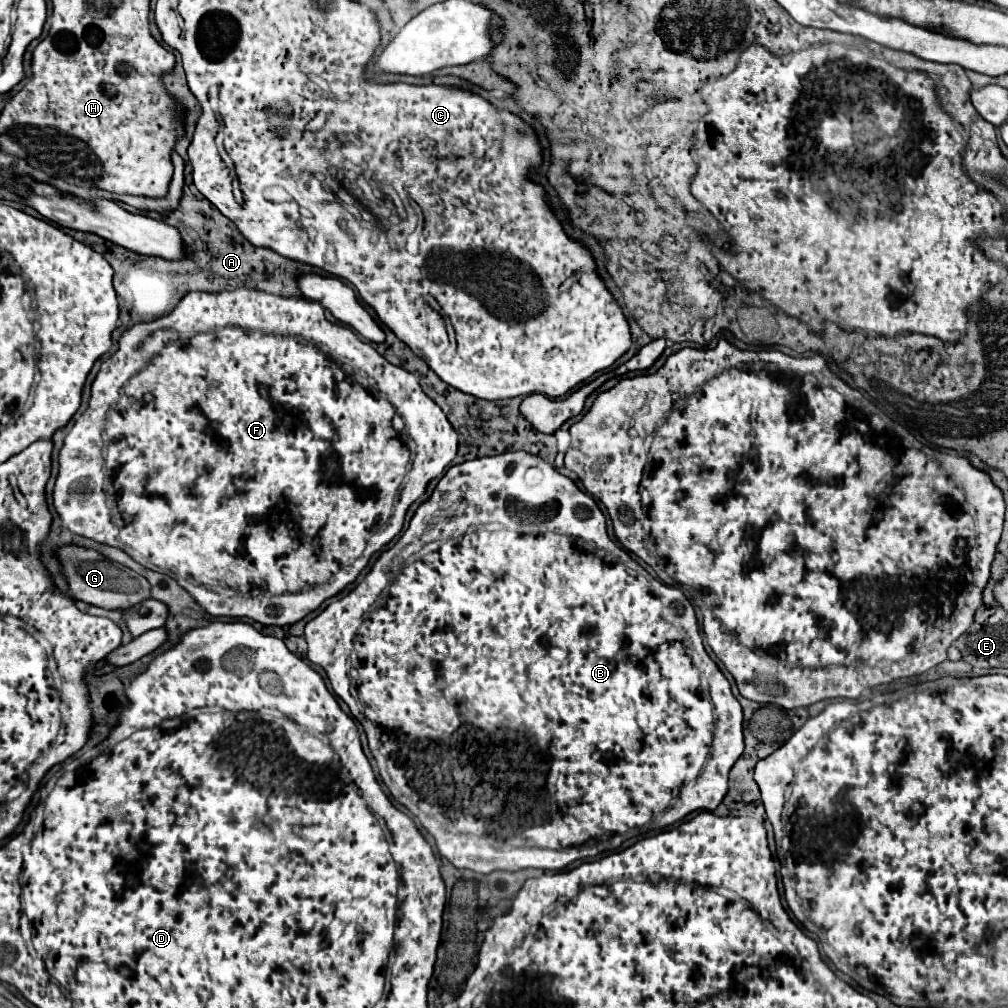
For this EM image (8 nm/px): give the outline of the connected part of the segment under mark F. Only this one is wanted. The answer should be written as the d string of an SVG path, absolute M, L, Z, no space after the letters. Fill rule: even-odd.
M245 288L225 290L219 294L189 292L171 314L125 330L119 338L119 350L101 364L91 386L89 408L81 418L77 418L59 452L61 470L55 482L53 504L71 532L121 548L145 568L173 576L209 614L251 618L263 626L291 626L351 584L367 566L369 556L399 534L407 508L425 492L429 480L445 472L457 454L457 444L457 432L445 418L443 410L421 390L417 378L411 372L389 364L371 348L371 344L353 334L351 328L329 322L319 302L281 298ZM163 328L177 332L177 340L167 342L155 354L151 352L153 344L147 344L147 338Z

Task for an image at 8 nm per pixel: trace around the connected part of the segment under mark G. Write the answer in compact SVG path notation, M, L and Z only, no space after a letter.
M63 546L57 548L55 552L63 564L63 572L69 580L69 592L75 600L83 600L87 604L105 610L129 610L129 606L135 606L151 598L151 584L145 576L139 576L131 568L107 560L103 554L95 550L87 550L79 546Z

